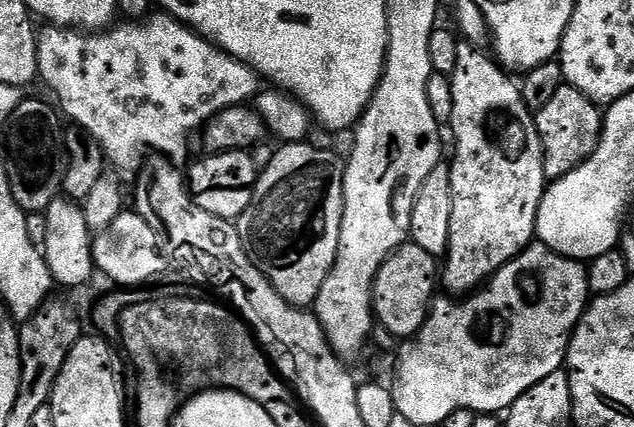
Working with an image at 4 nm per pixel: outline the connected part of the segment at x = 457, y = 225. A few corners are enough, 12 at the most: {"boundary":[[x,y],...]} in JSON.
{"boundary":[[459,43],[440,284],[530,247],[548,183],[515,77]]}

